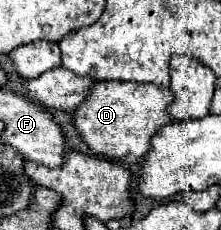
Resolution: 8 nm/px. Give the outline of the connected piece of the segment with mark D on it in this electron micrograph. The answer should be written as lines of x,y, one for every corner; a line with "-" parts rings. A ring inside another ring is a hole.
96,82
84,102
72,112
72,124
84,144
102,158
122,160
126,156
142,158
150,148
150,138
170,120
166,106
174,100
170,90
140,82

